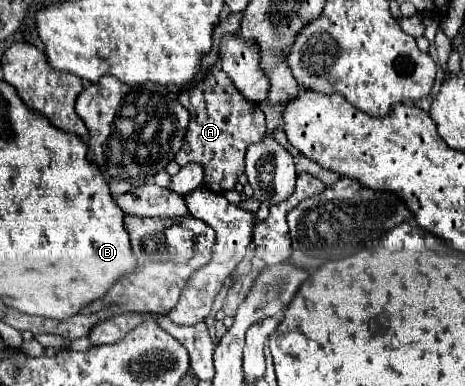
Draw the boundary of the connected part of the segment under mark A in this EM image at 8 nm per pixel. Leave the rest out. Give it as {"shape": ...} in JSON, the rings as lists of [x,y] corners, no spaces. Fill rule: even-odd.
{"shape":[[[221,62],[209,68],[209,74],[179,92],[177,98],[191,114],[189,128],[185,132],[185,140],[181,150],[175,156],[179,166],[187,166],[197,162],[203,166],[205,172],[205,188],[217,194],[225,194],[233,190],[237,184],[237,176],[245,172],[245,152],[251,144],[261,142],[265,138],[265,116],[259,104],[245,100],[225,72],[221,70]]]}

